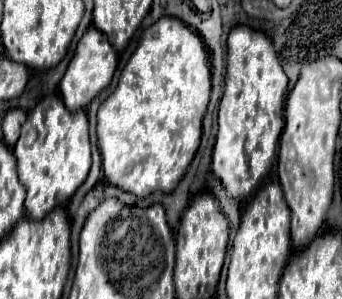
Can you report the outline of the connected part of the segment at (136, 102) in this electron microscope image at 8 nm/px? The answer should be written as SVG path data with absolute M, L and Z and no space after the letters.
M164 16L148 26L142 32L136 52L124 66L114 94L110 94L98 110L98 146L106 182L136 196L148 196L156 190L172 192L200 146L210 88L210 62L202 38L182 20L172 16Z

